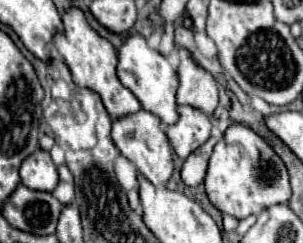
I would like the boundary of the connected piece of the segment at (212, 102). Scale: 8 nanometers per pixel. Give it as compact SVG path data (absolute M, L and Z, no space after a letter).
M180 50L178 78L180 78L180 86L178 86L176 102L198 108L208 116L214 114L214 110L218 108L216 80L212 74L200 68L184 50Z

